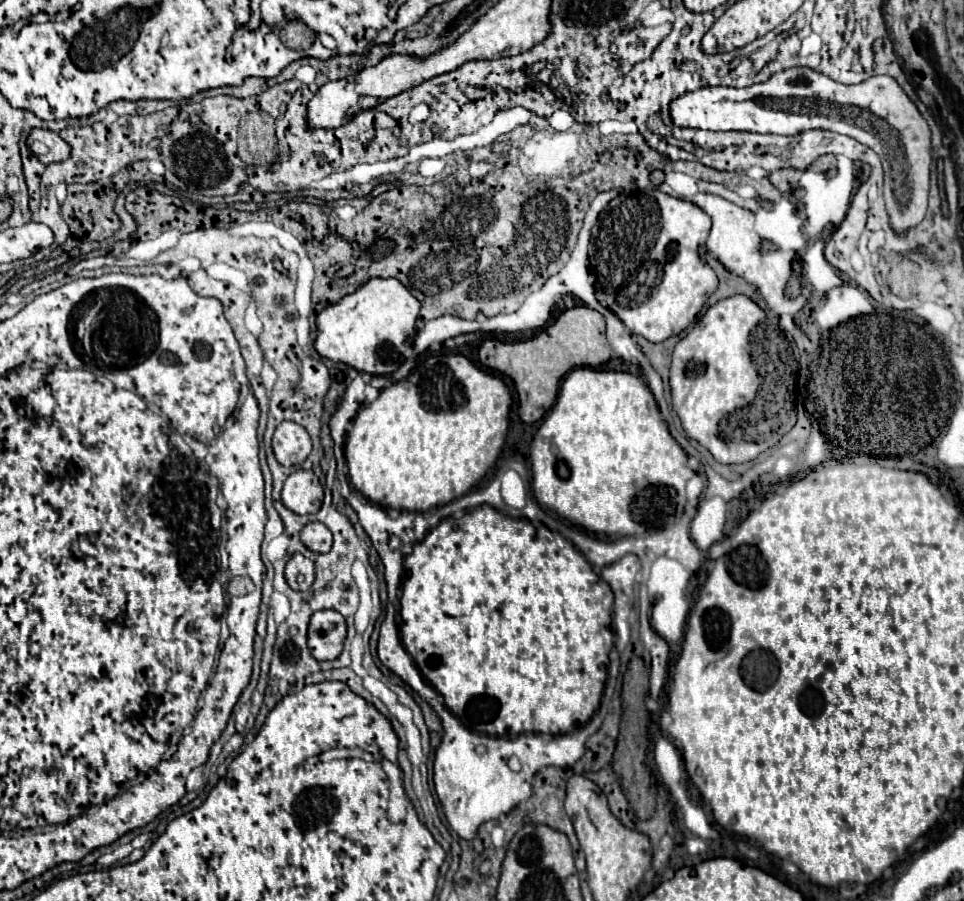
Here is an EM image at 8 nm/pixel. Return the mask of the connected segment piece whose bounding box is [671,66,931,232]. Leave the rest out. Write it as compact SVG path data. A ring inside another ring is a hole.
M791 68L773 74L763 84L753 84L747 88L701 88L687 92L671 102L671 118L675 126L683 128L705 128L705 130L747 130L759 134L799 134L809 128L823 128L837 134L855 138L857 142L873 148L885 170L885 206L891 218L891 226L897 232L903 232L925 218L927 198L929 198L929 172L931 172L931 130L925 118L919 114L917 106L909 100L903 88L891 76L873 76L865 82L847 86L839 84L825 74L819 74L811 68Z

